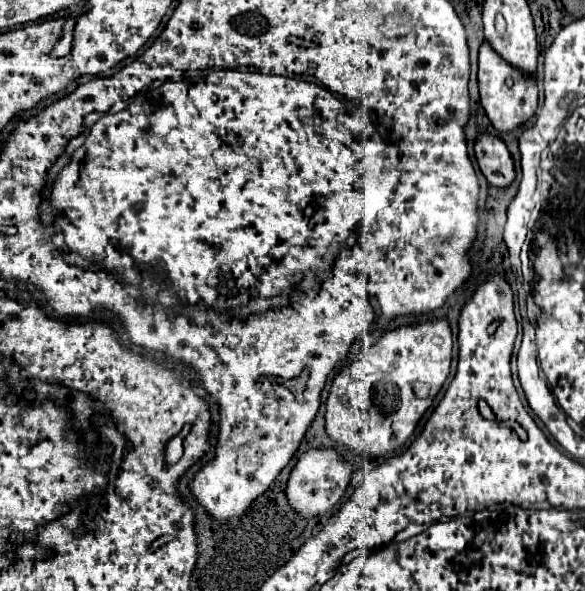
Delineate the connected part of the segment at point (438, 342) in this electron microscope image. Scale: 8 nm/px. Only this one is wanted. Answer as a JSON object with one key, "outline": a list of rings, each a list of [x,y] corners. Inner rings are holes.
{"outline":[[[435,318],[435,320],[425,320],[419,324],[407,324],[399,326],[395,330],[385,332],[379,342],[363,348],[353,362],[343,368],[329,390],[327,396],[327,434],[335,440],[351,448],[355,454],[361,454],[365,458],[379,458],[385,456],[397,448],[401,448],[407,438],[413,434],[417,422],[425,414],[425,410],[431,406],[433,398],[441,390],[443,382],[449,376],[449,364],[451,364],[451,328],[447,320]],[[423,382],[429,384],[427,396],[419,396],[415,392],[415,384]]]}

